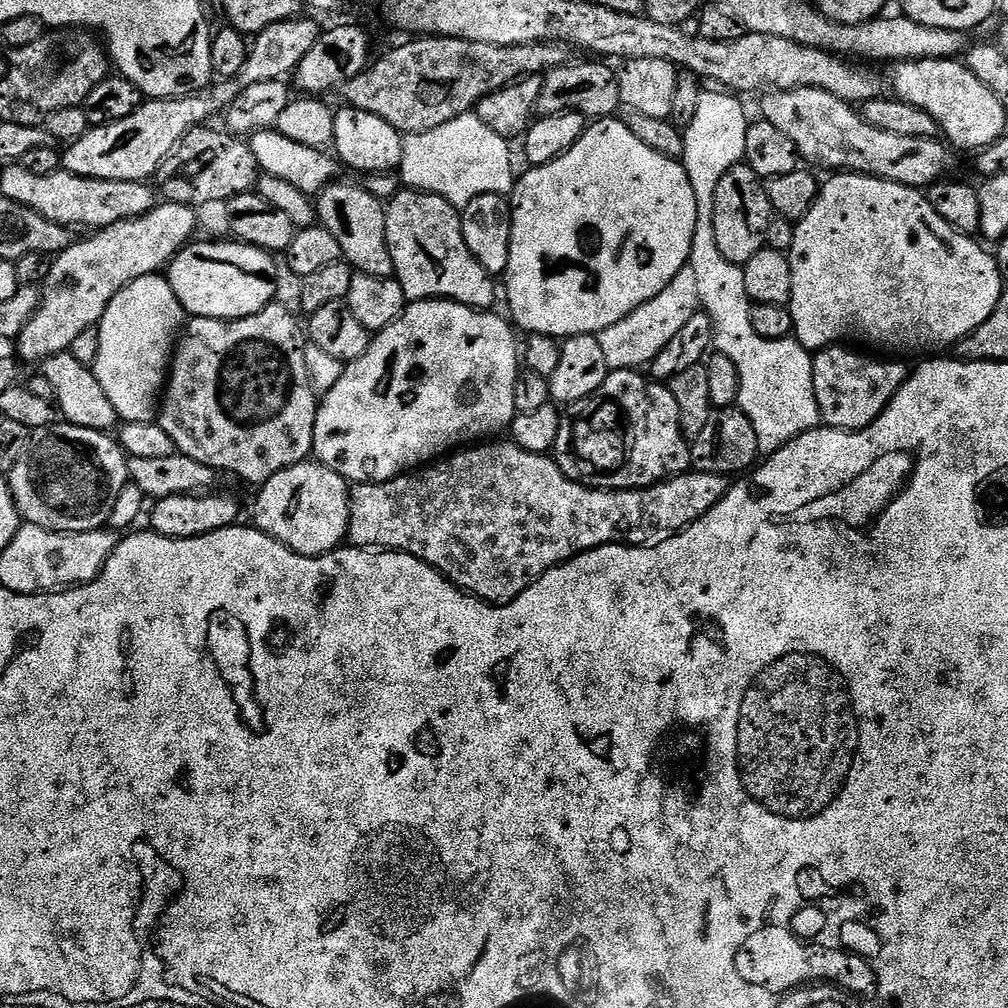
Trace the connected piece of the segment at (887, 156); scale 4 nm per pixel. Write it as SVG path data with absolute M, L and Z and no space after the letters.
M791 88L785 92L777 92L775 90L769 91L767 95L763 97L764 101L760 104L759 115L770 122L770 126L775 126L777 130L782 130L782 134L786 134L790 138L790 142L794 142L794 146L800 151L801 157L805 161L808 160L812 164L821 164L824 168L832 168L828 170L843 170L848 174L863 174L865 176L877 176L883 180L889 180L890 182L898 182L904 184L908 188L918 188L921 190L927 189L929 186L936 183L937 180L943 180L949 175L948 172L955 166L956 160L953 149L949 147L947 143L941 142L936 138L901 138L899 134L890 134L890 130L878 130L878 126L870 126L870 122L864 120L863 115L853 105L848 104L842 98L834 98L834 94L830 94L826 90L818 90L817 88Z

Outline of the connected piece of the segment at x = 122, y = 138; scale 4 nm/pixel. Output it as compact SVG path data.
M224 82L219 86L221 88L213 87L207 94L193 94L170 100L148 98L141 103L138 110L134 110L134 114L126 118L115 120L112 124L89 127L88 132L82 134L82 138L63 149L63 171L95 180L151 181L151 176L153 179L159 173L161 164L191 128L207 125L211 121L208 119L215 112L223 113L228 105L234 102L237 85Z

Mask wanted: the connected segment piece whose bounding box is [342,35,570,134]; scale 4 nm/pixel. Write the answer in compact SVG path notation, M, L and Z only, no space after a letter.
M453 36L408 38L362 74L350 78L342 89L343 103L386 118L401 132L434 130L459 116L469 115L482 98L515 85L525 78L536 78L569 63L566 44L487 44Z

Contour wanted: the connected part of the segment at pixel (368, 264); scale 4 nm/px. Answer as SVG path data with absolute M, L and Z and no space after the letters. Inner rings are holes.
M333 182L319 193L315 201L319 223L326 230L337 233L344 251L344 260L351 263L353 269L371 276L393 275L392 259L386 242L385 205L377 196L360 184L340 184Z

